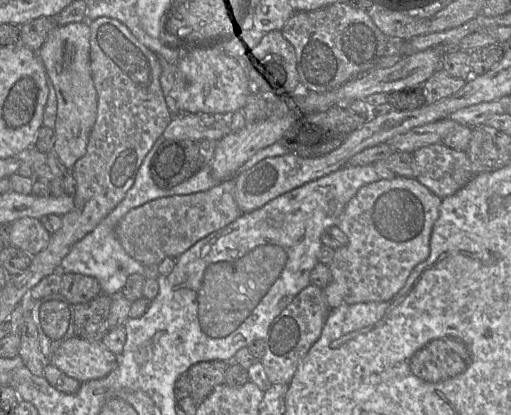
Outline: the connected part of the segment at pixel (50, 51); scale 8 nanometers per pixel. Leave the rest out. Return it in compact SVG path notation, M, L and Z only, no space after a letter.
M88 21L57 26L38 51L57 96L57 117L53 152L72 171L87 150L90 132L97 118L98 95L91 75L90 27Z

